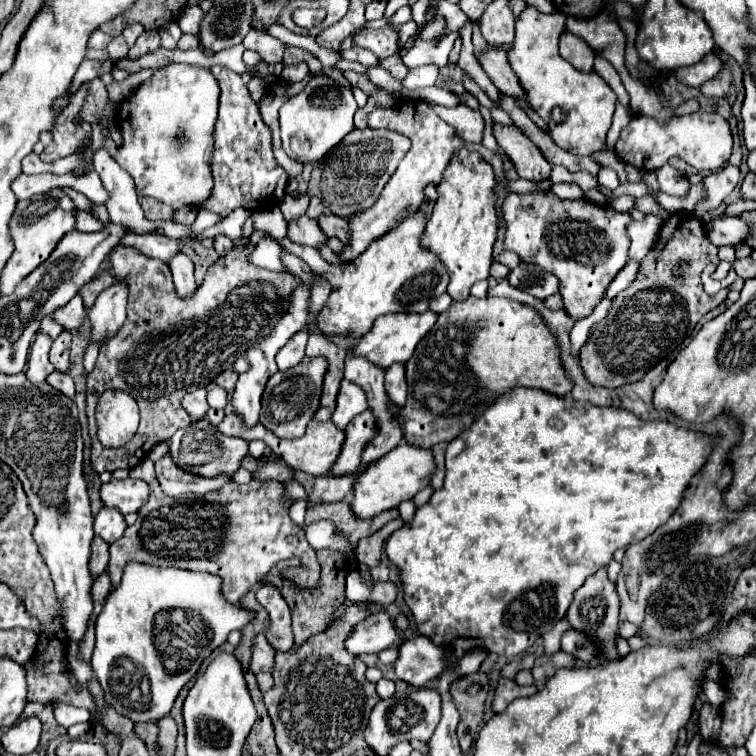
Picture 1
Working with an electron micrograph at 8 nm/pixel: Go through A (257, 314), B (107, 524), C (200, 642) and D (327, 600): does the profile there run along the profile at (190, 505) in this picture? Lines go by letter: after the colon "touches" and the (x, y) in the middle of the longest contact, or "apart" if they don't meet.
A: touches (139, 462)
B: touches (121, 536)
C: touches (180, 568)
D: touches (318, 563)

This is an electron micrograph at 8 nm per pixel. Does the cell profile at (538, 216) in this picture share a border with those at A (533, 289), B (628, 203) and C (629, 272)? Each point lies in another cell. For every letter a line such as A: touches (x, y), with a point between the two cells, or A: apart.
A: touches (545, 271)
B: touches (614, 209)
C: touches (614, 277)

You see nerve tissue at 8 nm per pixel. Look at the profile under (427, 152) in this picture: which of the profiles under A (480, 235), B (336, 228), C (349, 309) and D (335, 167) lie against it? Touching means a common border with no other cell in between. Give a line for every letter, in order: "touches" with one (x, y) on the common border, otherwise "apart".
A: touches (478, 154)
B: touches (350, 233)
C: touches (381, 235)
D: touches (395, 168)

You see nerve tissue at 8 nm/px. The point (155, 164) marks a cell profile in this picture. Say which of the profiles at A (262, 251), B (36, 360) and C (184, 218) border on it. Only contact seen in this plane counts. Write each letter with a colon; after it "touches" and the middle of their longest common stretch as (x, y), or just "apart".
A: apart
B: apart
C: touches (184, 206)

